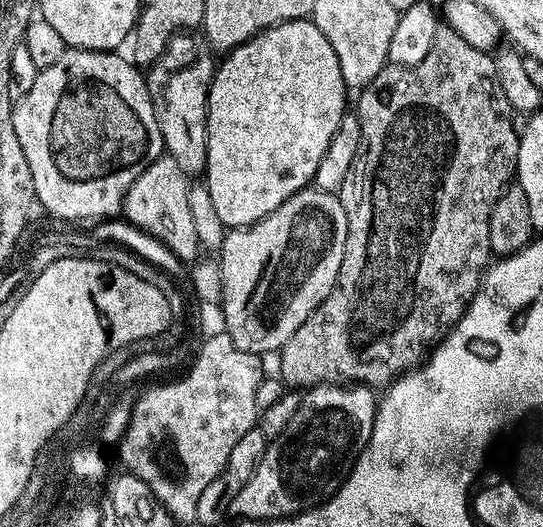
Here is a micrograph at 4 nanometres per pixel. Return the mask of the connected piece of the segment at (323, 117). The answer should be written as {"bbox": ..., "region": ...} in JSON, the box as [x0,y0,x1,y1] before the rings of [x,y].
{"bbox":[206,19,346,229],"region":[[[310,19],[303,21],[287,21],[281,25],[272,25],[269,29],[262,30],[256,37],[242,43],[238,48],[231,50],[217,64],[216,72],[212,75],[212,86],[208,92],[208,167],[206,170],[206,184],[210,191],[210,199],[218,211],[218,219],[228,229],[239,229],[245,225],[253,225],[270,215],[286,199],[290,199],[299,189],[309,188],[315,182],[318,163],[322,155],[326,155],[326,147],[330,147],[330,139],[334,131],[338,131],[338,123],[346,112],[344,105],[346,86],[342,79],[342,71],[338,67],[338,55],[334,55],[334,47],[318,31],[318,27]]]}

